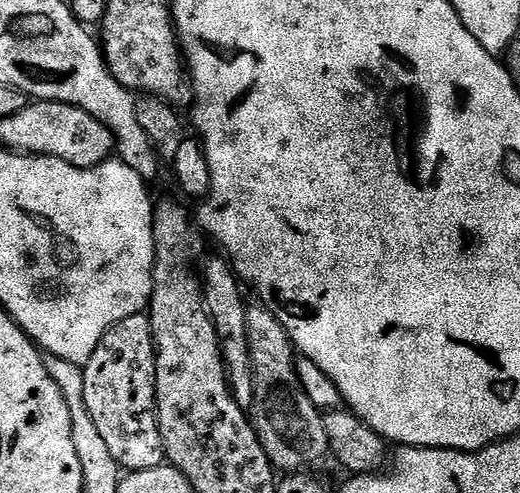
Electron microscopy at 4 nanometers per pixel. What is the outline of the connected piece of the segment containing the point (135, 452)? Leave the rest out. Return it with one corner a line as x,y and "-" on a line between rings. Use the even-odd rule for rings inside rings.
147,315
122,318
98,342
94,354
83,365
86,382
86,410
98,425
98,431
110,450
110,458
128,472
150,470
165,463
162,434
156,417
156,347
152,341
152,322

